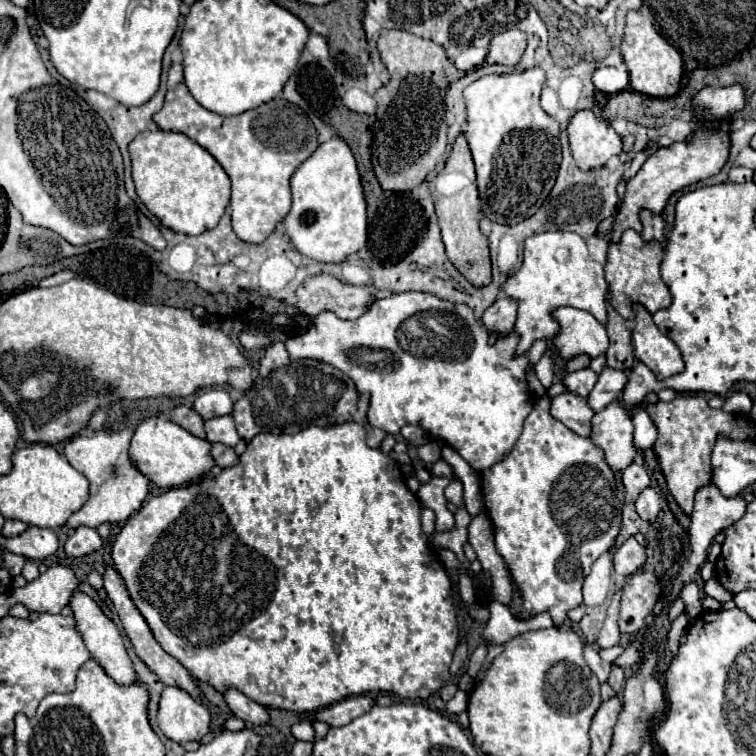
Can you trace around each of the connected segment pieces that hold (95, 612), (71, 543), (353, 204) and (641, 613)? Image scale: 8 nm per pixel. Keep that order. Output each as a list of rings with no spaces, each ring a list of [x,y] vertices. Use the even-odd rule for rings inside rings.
[[[74,590],[72,598],[70,598],[70,608],[74,612],[74,622],[76,622],[76,630],[80,632],[80,636],[84,638],[84,644],[88,648],[88,652],[92,654],[92,660],[96,660],[104,672],[118,684],[118,686],[132,686],[138,682],[136,670],[132,666],[132,660],[128,656],[128,650],[124,646],[124,640],[116,628],[116,624],[102,612],[102,608],[86,594],[80,590]]]
[[[78,526],[72,536],[68,536],[64,550],[68,556],[86,556],[102,546],[102,538],[94,528],[88,526]]]
[[[340,136],[320,144],[316,152],[298,166],[290,188],[292,208],[284,218],[284,226],[300,254],[318,262],[342,262],[366,246],[368,220],[360,174],[348,144]]]
[[[640,570],[626,580],[620,600],[620,632],[636,632],[646,622],[662,596],[662,580],[650,570]]]

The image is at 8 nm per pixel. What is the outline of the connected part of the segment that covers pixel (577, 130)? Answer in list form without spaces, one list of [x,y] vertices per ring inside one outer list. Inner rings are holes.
[[[580,110],[570,120],[568,138],[572,156],[582,170],[600,168],[622,152],[622,136],[606,120],[596,118],[592,110]]]

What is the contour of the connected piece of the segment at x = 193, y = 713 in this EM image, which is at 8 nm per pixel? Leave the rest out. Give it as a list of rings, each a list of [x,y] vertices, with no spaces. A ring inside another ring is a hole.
[[[166,686],[160,696],[158,724],[166,738],[184,744],[190,740],[202,740],[210,730],[210,710],[190,698],[188,692]]]

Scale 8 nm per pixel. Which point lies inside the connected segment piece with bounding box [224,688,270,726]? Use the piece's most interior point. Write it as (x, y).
(252, 712)

